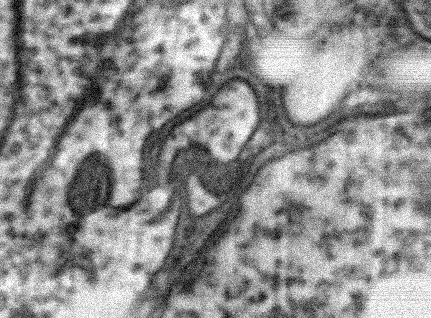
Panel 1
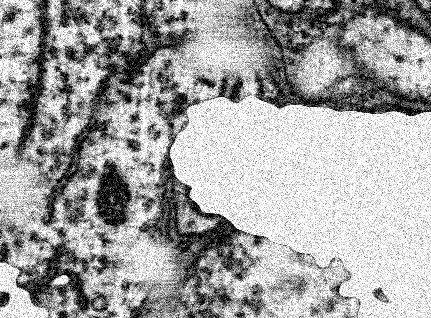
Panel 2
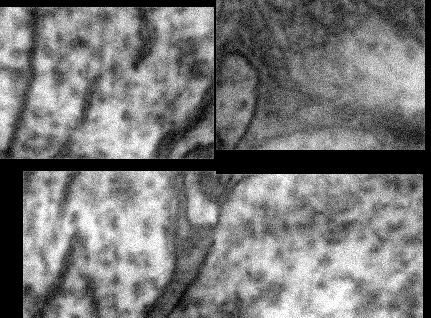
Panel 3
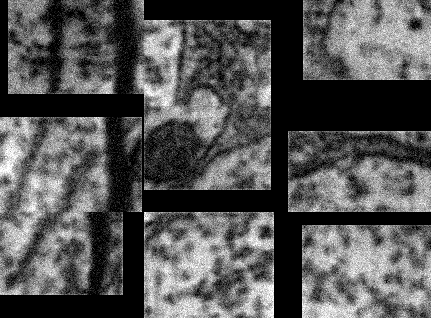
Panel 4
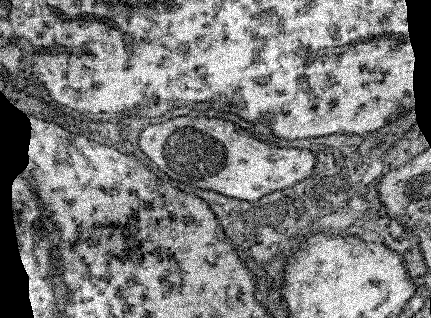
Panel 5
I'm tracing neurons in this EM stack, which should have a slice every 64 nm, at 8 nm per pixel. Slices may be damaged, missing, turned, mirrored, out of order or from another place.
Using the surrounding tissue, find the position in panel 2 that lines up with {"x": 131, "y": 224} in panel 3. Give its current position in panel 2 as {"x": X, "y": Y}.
{"x": 120, "y": 238}

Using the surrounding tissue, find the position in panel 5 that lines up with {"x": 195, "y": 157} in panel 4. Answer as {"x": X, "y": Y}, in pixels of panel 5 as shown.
{"x": 196, "y": 181}

